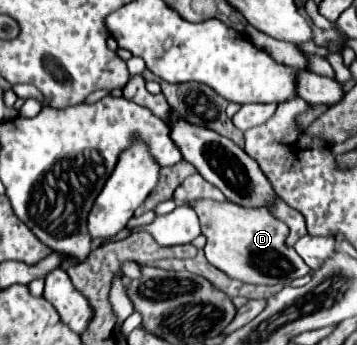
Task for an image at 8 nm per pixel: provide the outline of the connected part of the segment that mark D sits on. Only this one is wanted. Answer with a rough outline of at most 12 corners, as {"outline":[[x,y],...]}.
{"outline":[[201,200],[207,262],[247,284],[311,272],[267,208]]}

